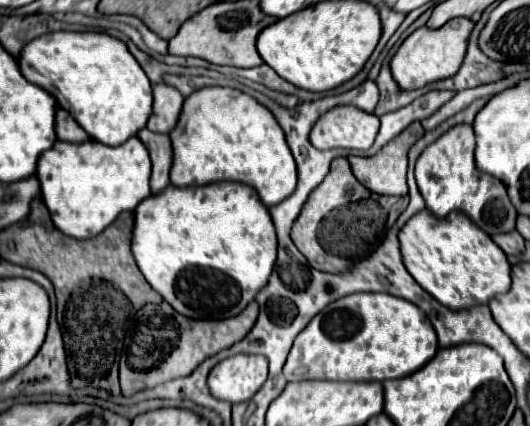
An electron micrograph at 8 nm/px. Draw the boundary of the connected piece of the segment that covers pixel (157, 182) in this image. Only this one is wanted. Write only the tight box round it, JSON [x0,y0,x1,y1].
[138,128,172,194]

